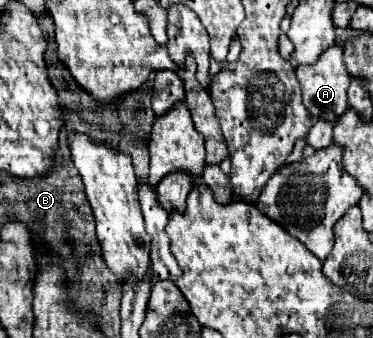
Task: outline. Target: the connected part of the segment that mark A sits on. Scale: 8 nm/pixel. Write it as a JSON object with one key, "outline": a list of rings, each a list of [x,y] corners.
{"outline":[[[338,45],[328,47],[316,65],[308,65],[304,69],[296,69],[296,77],[300,81],[302,89],[302,101],[314,119],[324,119],[324,121],[336,121],[346,109],[348,109],[348,99],[346,99],[346,89],[350,85],[348,73],[344,73],[344,53],[340,53]]]}

